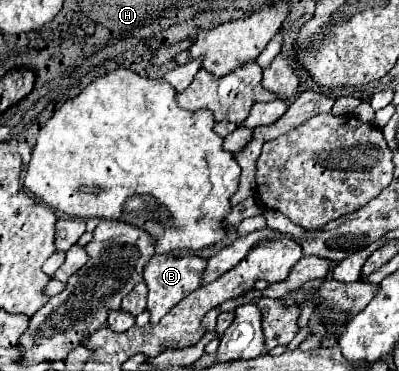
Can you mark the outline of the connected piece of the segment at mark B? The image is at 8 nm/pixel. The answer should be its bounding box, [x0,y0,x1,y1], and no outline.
[143,254,207,324]

